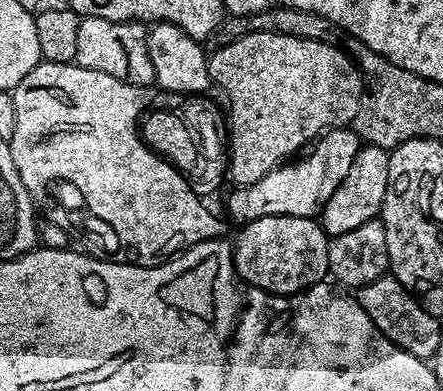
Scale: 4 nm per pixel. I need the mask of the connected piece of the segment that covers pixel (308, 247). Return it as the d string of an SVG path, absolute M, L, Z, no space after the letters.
M265 215L241 224L242 232L232 239L234 248L234 267L238 270L237 278L247 287L267 291L269 295L294 295L297 291L307 291L315 283L327 278L328 249L330 239L317 218L309 215Z

